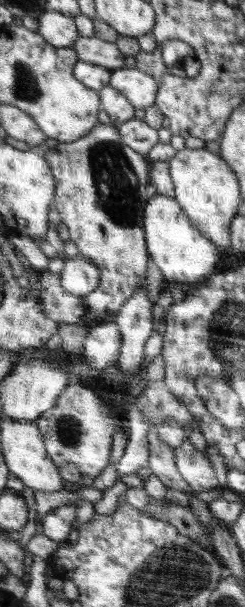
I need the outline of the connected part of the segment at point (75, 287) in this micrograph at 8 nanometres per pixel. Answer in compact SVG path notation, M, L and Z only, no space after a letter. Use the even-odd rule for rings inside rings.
M80 254L65 259L64 267L58 275L66 292L82 298L89 295L101 282L101 273L97 265Z

